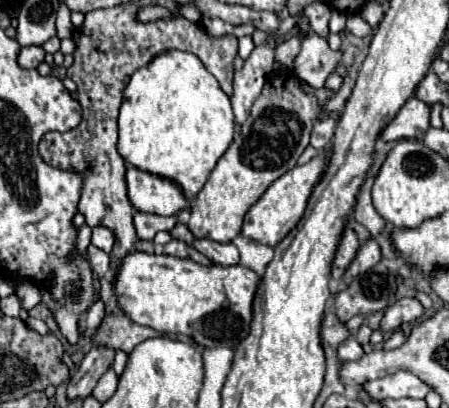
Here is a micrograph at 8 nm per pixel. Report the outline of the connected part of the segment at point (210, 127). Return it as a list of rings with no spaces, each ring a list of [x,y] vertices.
[[[169,49],[155,55],[145,67],[137,69],[131,75],[119,113],[117,151],[129,165],[177,183],[183,189],[185,197],[193,199],[203,189],[209,173],[231,145],[233,123],[235,117],[229,97],[221,91],[217,79],[205,69],[199,57],[195,57],[193,53]]]

